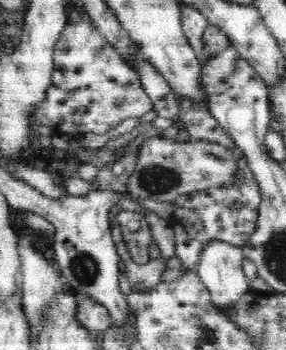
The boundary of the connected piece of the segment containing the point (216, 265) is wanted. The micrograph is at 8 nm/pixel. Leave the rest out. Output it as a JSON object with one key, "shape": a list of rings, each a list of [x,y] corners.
{"shape":[[[211,239],[203,247],[203,255],[201,255],[199,263],[194,268],[203,286],[209,291],[212,302],[217,309],[224,311],[224,313],[229,313],[229,309],[235,307],[239,299],[242,299],[247,294],[247,291],[252,290],[249,285],[250,280],[243,273],[244,260],[241,247]]]}

